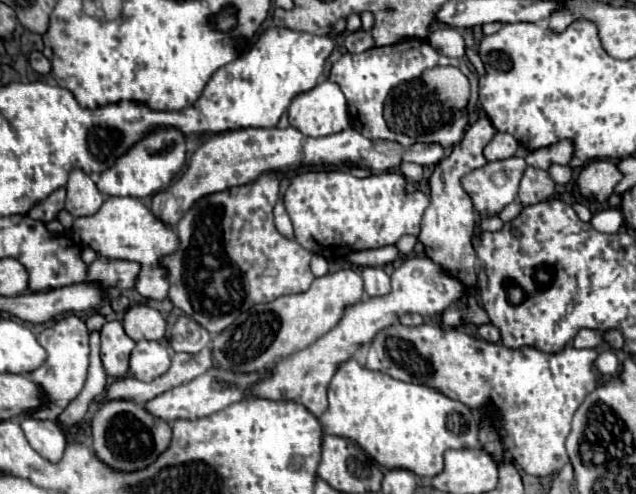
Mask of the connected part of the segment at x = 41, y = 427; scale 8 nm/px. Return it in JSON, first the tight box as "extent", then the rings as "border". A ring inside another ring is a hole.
{"extent":[21,419,67,463],"border":[[[23,419],[21,429],[31,443],[31,447],[47,461],[59,463],[63,451],[67,447],[65,433],[59,423],[55,421],[39,421],[39,419]]]}

